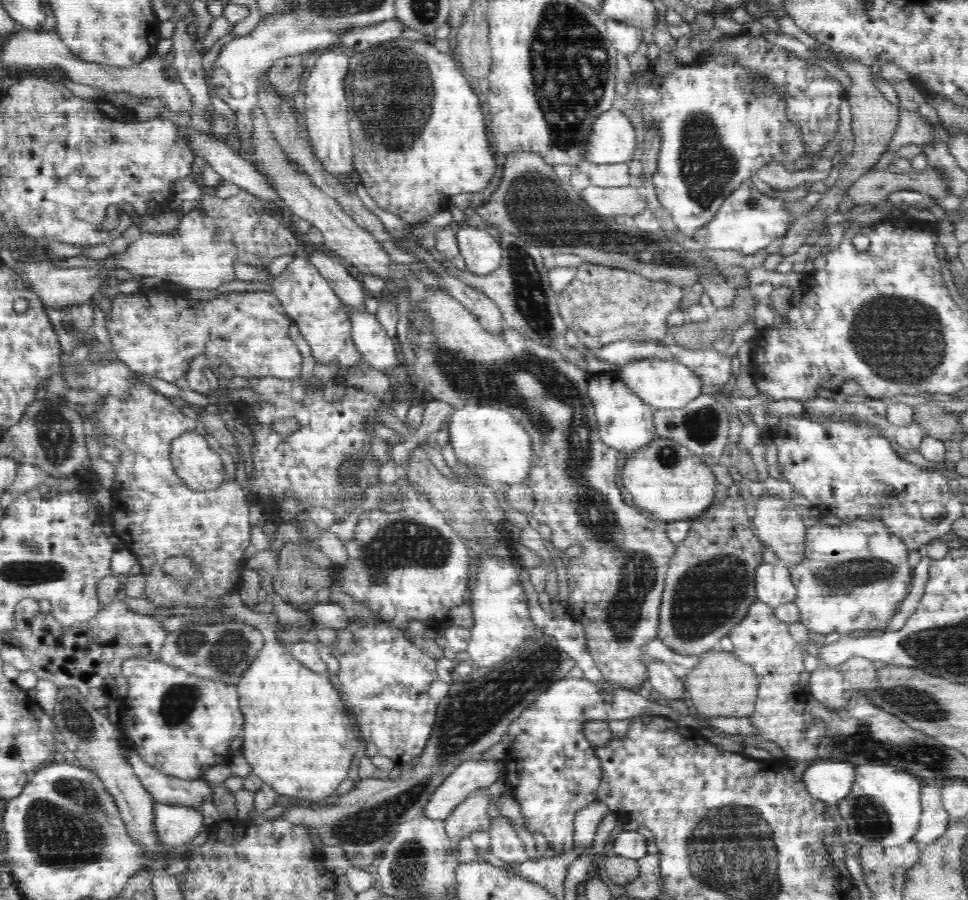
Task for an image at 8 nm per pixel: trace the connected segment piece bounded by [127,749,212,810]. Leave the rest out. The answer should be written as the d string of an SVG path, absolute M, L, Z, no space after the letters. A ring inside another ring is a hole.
M135 749L128 751L128 762L133 766L143 787L160 804L191 806L200 810L206 800L212 799L211 784L206 780L184 780L168 776L144 762Z

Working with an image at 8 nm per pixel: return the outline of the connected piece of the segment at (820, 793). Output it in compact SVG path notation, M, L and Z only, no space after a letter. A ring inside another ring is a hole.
M820 760L809 763L801 780L812 798L834 805L848 796L854 777L855 768L852 764Z

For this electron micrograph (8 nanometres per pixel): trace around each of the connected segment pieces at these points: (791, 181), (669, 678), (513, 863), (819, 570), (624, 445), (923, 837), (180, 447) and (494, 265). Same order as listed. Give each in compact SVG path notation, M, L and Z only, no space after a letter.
M777 163L766 164L758 173L758 178L773 190L791 190L803 183L813 183L826 180L829 173L810 170L789 172Z
M650 662L647 668L647 679L662 699L685 700L687 697L684 678L676 677L664 662Z
M504 815L491 818L487 831L491 840L488 850L504 862L510 874L516 874L516 866L530 859L511 821Z
M863 518L842 523L840 526L828 526L821 522L807 528L805 536L804 558L794 566L789 567L792 583L796 587L794 605L800 609L800 622L806 626L813 638L831 632L842 636L857 630L883 629L899 611L902 602L909 594L912 586L910 565L908 565L908 550L905 542L894 534L890 534L884 525L884 532L876 526L881 522L870 522Z
M602 372L602 374L589 374L588 395L594 405L598 431L604 444L616 449L618 452L630 452L646 446L656 436L653 421L653 408L648 406L640 397L632 393L632 389L625 386L617 372Z
M930 782L921 788L921 807L919 829L913 840L924 846L942 837L951 820L944 808L938 782Z
M196 433L181 434L172 441L171 463L175 467L176 476L190 490L196 492L214 490L216 486L220 486L220 484L224 484L228 480L228 475L222 468L221 456L211 449L202 435Z
M465 223L455 227L460 256L470 274L475 278L494 272L500 266L504 254L498 240L486 229Z

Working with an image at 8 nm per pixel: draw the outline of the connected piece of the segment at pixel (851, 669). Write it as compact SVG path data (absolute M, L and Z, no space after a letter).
M851 656L839 664L838 669L843 674L849 691L869 693L877 689L877 669L873 661L859 656Z

